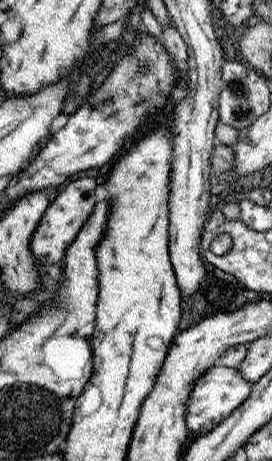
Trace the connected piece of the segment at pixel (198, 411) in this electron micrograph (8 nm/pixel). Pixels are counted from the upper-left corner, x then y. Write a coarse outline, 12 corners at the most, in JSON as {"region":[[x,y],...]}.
{"region":[[216,366],[186,406],[189,435],[208,433],[245,402],[252,385]]}

